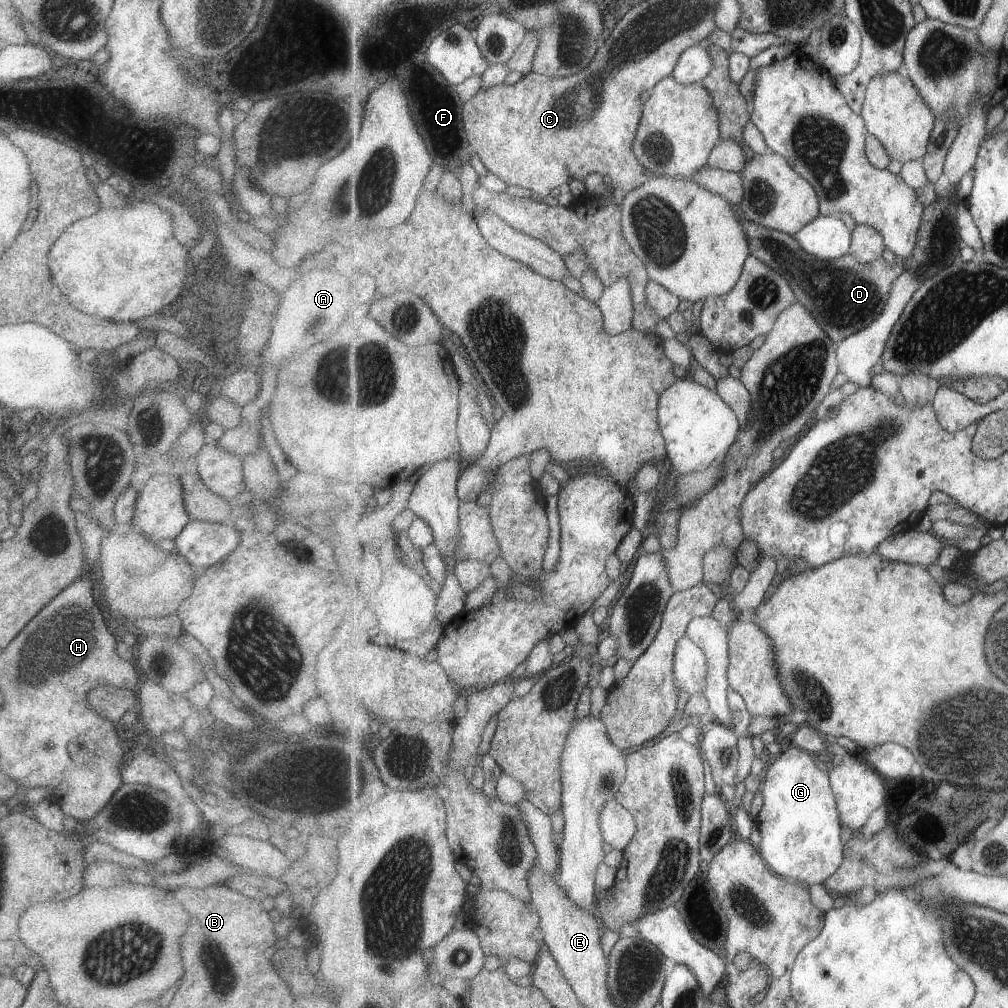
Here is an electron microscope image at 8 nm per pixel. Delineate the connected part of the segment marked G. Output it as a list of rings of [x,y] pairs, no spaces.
[[[790,745],[768,768],[761,792],[764,804],[757,816],[761,834],[758,848],[764,860],[771,866],[773,872],[792,881],[807,886],[825,883],[838,872],[845,857],[843,838],[841,838],[842,821],[836,793],[830,782],[830,774],[817,768],[809,752]]]

